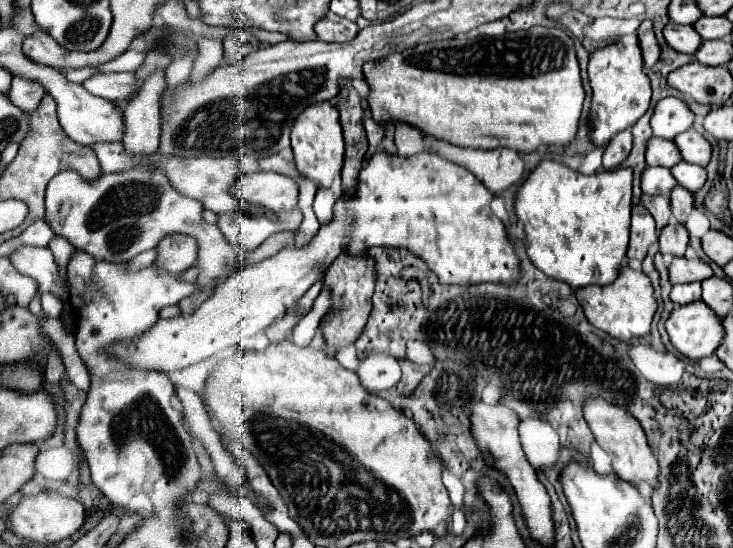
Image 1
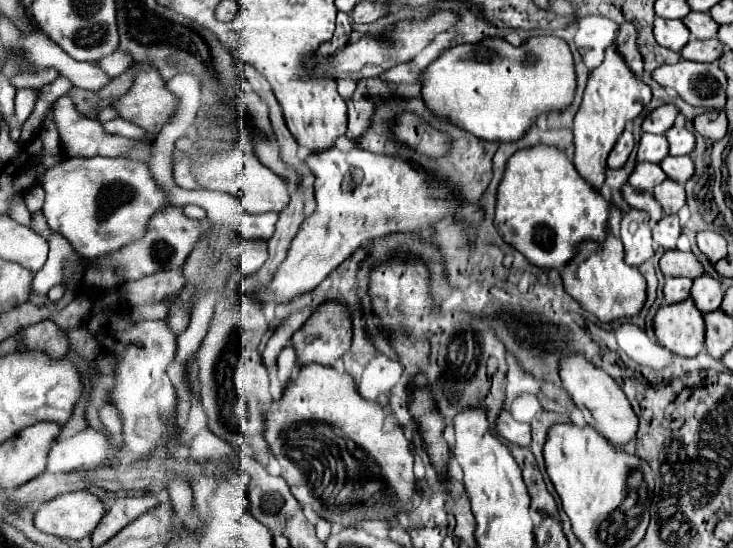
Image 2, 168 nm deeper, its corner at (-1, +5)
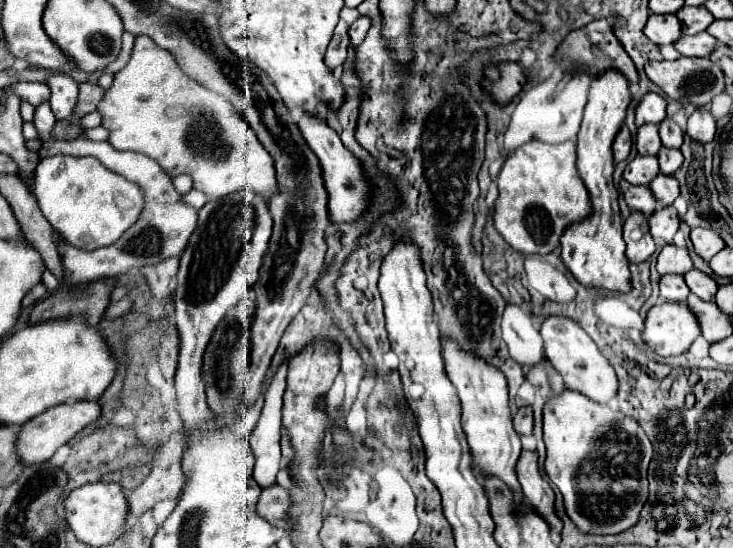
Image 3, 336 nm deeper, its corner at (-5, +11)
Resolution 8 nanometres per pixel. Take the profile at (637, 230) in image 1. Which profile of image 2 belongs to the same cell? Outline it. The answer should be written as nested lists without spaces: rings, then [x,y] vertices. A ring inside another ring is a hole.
[[[630,209],[622,219],[620,241],[624,243],[624,259],[628,265],[638,267],[654,255],[650,219],[646,211]]]

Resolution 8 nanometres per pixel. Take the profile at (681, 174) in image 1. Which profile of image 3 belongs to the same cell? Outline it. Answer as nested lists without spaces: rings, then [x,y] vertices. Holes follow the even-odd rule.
[[[662,147],[660,153],[658,153],[658,161],[660,161],[660,171],[664,175],[674,175],[682,163],[684,163],[684,155],[680,149],[668,149],[668,147]]]

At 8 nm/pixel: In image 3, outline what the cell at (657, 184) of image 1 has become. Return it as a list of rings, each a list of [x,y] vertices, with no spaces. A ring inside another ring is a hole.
[[[636,157],[628,163],[624,177],[632,185],[648,185],[656,175],[660,173],[658,169],[658,159],[656,157]]]

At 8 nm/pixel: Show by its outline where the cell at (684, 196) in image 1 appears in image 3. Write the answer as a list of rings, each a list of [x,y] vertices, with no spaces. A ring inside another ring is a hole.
[[[660,173],[652,183],[650,189],[658,201],[658,207],[668,207],[674,203],[674,199],[680,195],[680,187],[678,181],[672,175],[664,175]]]

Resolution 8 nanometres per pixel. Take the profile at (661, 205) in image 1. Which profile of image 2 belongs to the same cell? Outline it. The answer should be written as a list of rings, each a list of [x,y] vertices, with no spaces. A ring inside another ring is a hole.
[[[624,185],[622,189],[622,197],[624,201],[632,207],[632,209],[642,209],[650,215],[650,219],[656,223],[662,217],[662,207],[656,203],[654,195],[650,191],[638,191],[632,185]]]

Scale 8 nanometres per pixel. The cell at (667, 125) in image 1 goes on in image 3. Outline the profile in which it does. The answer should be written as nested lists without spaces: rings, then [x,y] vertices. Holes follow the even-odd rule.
[[[656,93],[644,95],[644,99],[636,109],[636,121],[642,121],[642,123],[636,123],[636,125],[638,127],[646,125],[644,121],[654,121],[654,125],[658,125],[664,119],[666,119],[666,99]]]

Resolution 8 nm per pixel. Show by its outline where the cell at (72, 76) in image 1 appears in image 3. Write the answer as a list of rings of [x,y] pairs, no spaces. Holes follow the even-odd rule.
[[[14,83],[10,89],[32,105],[42,105],[50,99],[50,89],[44,83]]]

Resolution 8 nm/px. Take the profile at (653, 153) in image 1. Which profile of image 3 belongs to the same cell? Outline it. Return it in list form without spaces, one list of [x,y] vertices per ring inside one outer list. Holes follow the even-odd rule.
[[[642,125],[638,127],[638,137],[636,137],[636,147],[640,155],[658,155],[662,143],[658,135],[656,125]]]

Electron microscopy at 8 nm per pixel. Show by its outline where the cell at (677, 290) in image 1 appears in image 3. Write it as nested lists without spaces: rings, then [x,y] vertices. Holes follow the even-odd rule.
[[[662,275],[660,279],[660,297],[666,301],[686,301],[690,289],[684,281],[684,275]]]

